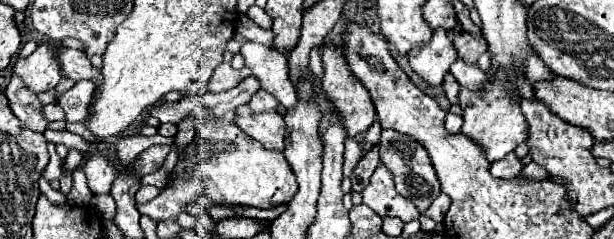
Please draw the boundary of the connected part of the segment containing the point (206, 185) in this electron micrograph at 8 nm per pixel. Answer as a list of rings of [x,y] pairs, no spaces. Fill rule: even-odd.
[[[204,118],[194,120],[195,138],[185,148],[179,158],[175,170],[179,174],[195,174],[191,180],[183,180],[173,176],[173,180],[161,190],[161,194],[147,202],[137,204],[139,214],[149,216],[155,222],[179,216],[185,210],[185,204],[197,200],[199,194],[207,192],[207,196],[215,202],[223,202],[225,206],[257,206],[271,208],[281,202],[289,202],[297,192],[297,180],[287,164],[283,152],[267,150],[257,140],[247,136],[237,124],[225,122],[223,118]]]

